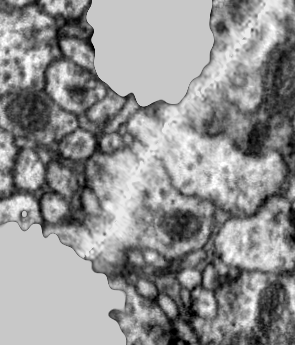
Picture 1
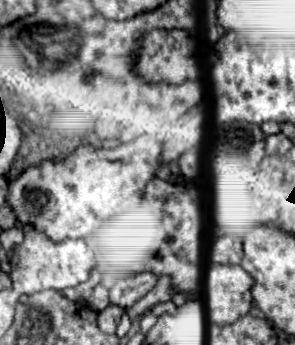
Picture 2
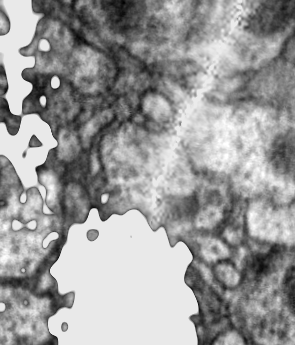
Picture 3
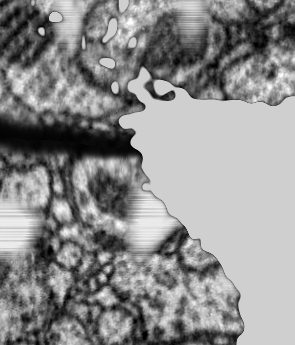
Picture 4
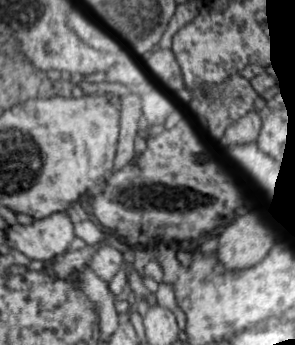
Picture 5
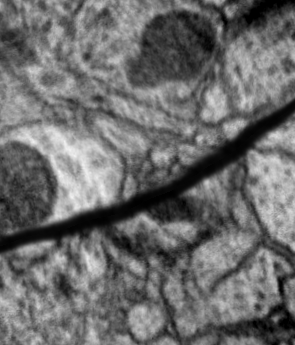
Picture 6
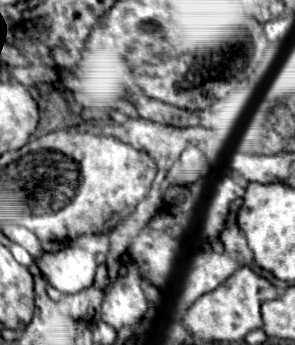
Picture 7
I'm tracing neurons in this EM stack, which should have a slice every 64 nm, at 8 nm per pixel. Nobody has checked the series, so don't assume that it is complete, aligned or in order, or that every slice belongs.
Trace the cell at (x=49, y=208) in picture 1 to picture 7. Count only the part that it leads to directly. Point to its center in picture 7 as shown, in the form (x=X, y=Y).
(x=237, y=249)

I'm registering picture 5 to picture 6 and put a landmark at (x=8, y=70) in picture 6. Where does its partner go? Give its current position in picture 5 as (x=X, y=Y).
(x=11, y=31)

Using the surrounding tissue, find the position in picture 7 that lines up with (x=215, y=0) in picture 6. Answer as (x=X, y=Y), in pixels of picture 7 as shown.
(x=257, y=15)

